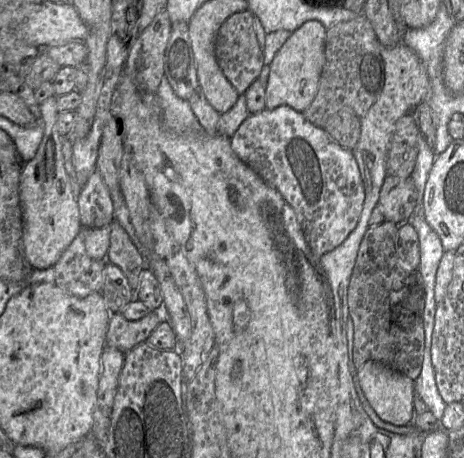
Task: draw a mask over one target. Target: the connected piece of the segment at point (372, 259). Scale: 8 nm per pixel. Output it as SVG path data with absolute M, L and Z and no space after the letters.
M384 221L377 227L369 227L363 236L361 241L356 262L352 271L349 287L348 287L348 309L349 317L353 321L354 325L354 343L353 343L353 364L357 371L369 361L379 362L397 372L400 372L412 380L416 380L420 375L423 357L424 357L424 347L425 347L425 332L424 332L424 308L425 308L425 290L422 276L418 269L405 269L400 264L400 259L398 258L397 252L397 232L400 224L395 224L390 221Z

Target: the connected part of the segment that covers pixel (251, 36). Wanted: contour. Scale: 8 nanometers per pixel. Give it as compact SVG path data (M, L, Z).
M249 10L233 14L220 26L215 41L218 64L239 95L245 95L249 86L258 79L264 65L264 53L254 29L254 16Z

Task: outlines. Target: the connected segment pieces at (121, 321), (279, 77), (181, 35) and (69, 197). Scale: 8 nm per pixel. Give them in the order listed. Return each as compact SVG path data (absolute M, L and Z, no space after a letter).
M151 311L136 321L125 319L121 313L113 313L106 334L106 345L126 354L138 344L146 342L163 319L166 320L163 311Z
M308 21L294 31L275 55L266 87L265 108L286 105L303 112L314 100L325 64L327 29L319 21Z
M187 22L172 23L170 38L164 54L164 75L174 93L183 100L188 101L199 88Z
M57 96L39 104L44 134L35 157L22 165L19 199L22 212L22 244L27 261L33 269L53 268L62 253L82 229L77 199L64 167L62 137L57 130Z

